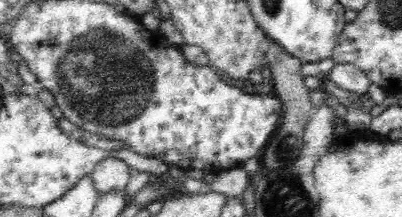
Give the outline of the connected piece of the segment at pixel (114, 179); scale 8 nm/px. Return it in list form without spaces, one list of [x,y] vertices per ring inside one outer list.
[[[117,157],[103,159],[91,173],[99,196],[110,191],[125,190],[132,168]]]

